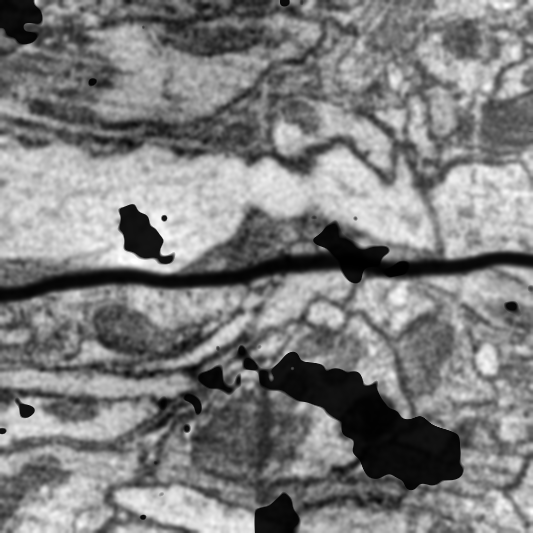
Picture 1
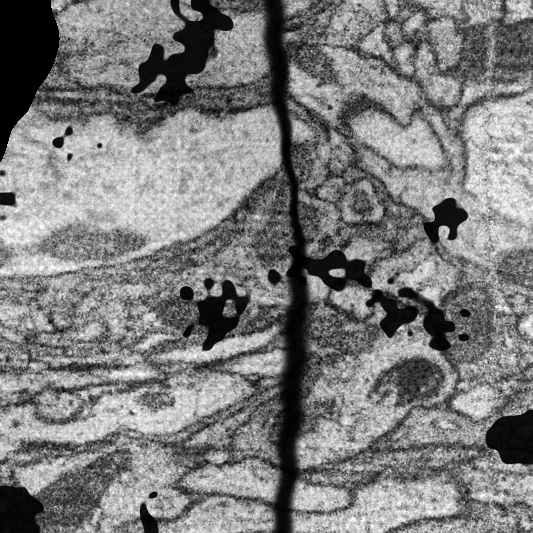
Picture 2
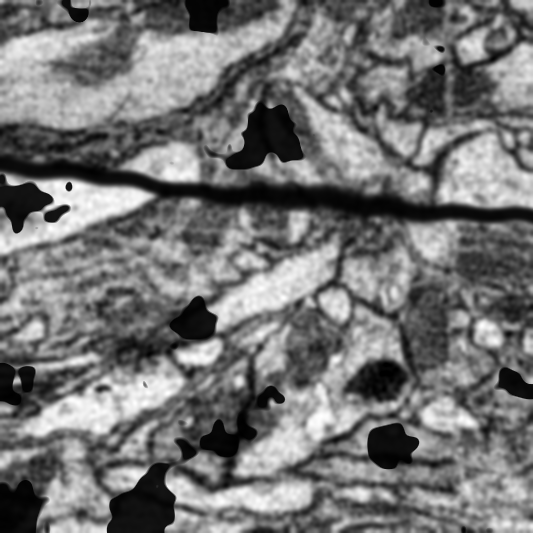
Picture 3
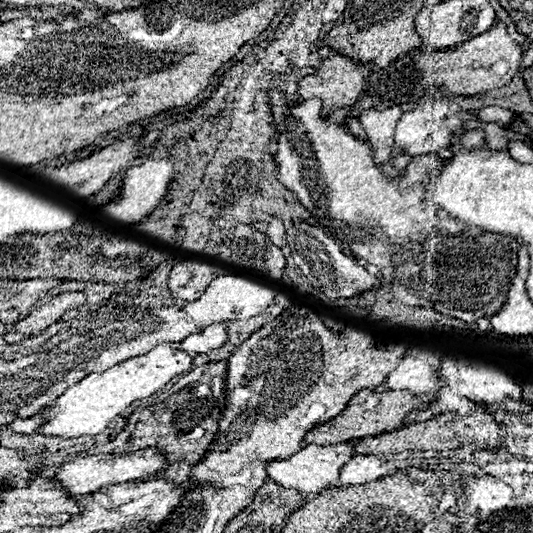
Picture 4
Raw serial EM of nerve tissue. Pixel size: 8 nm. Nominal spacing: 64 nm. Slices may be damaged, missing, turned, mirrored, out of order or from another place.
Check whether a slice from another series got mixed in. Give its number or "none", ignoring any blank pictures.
none

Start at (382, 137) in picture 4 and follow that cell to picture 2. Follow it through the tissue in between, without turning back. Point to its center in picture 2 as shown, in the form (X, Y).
(442, 91)

